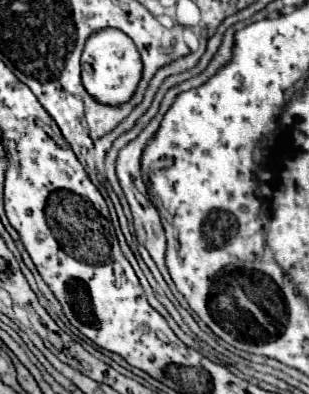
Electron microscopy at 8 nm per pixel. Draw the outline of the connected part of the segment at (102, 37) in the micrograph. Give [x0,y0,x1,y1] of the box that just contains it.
[81,27,143,105]

